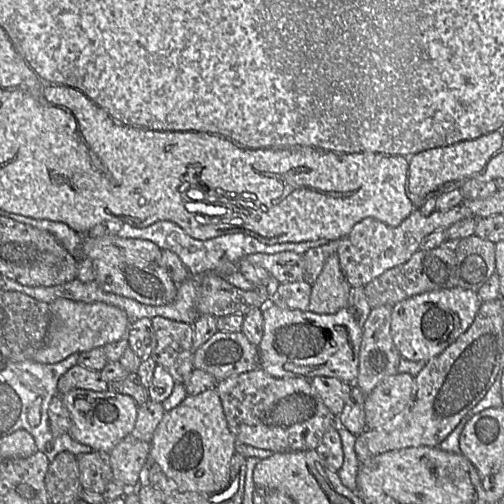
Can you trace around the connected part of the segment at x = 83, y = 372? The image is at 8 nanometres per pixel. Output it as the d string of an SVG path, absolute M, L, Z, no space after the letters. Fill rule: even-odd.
M78 364L70 368L57 384L59 396L73 389L101 392L109 388L110 384L102 379L99 371L90 370Z

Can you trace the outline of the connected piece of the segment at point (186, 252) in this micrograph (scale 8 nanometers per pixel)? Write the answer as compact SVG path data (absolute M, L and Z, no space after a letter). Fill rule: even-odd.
M171 221L155 222L145 228L124 224L117 235L123 238L149 240L161 250L168 250L175 253L187 268L189 276L200 276L207 272L215 272L219 275L232 274L237 270L237 265L248 255L258 253L274 254L284 251L303 255L309 249L331 241L327 239L317 239L306 242L266 244L243 233L226 234L209 240L197 240L189 236L180 226Z

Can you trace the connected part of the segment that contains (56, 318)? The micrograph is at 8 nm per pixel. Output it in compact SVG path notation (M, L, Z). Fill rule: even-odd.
M66 298L50 304L50 323L44 344L32 360L41 364L55 364L74 353L81 353L126 338L132 321L127 313L104 302L84 303Z

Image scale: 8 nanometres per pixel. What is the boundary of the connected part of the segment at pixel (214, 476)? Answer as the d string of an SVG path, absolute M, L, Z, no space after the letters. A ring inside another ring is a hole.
M216 388L209 389L198 395L188 395L177 407L165 412L151 441L149 461L158 464L181 489L217 493L229 482L236 443L220 396Z

